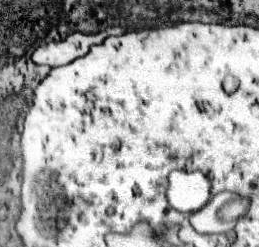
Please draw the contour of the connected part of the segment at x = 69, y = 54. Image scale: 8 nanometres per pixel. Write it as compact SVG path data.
M112 26L112 28L106 28L104 32L98 32L98 34L74 32L62 42L50 42L46 46L36 48L34 54L32 54L32 62L34 64L48 64L48 66L64 66L64 64L84 56L90 50L92 44L100 44L106 36L120 34L120 32L126 32L126 30L138 30L138 28L142 28L142 26L132 26L132 28Z

